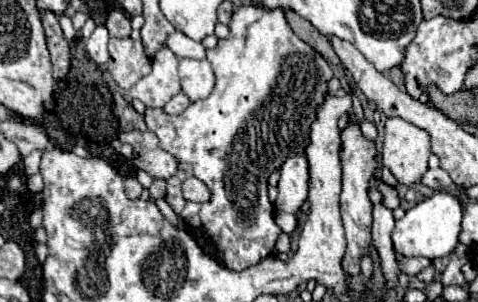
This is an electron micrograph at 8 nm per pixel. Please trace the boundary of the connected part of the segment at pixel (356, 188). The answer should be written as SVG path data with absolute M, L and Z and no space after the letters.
M350 119L348 127L342 131L342 195L340 195L340 211L342 211L342 221L344 221L344 229L346 229L346 241L348 241L348 249L342 261L342 269L348 275L358 275L360 273L360 257L368 255L370 249L370 225L372 225L372 209L374 205L370 203L368 197L368 189L370 187L378 187L378 191L382 193L382 203L390 209L400 205L400 197L396 187L386 185L384 181L380 181L376 177L376 145L374 141L368 141L362 131L360 125L356 121Z

